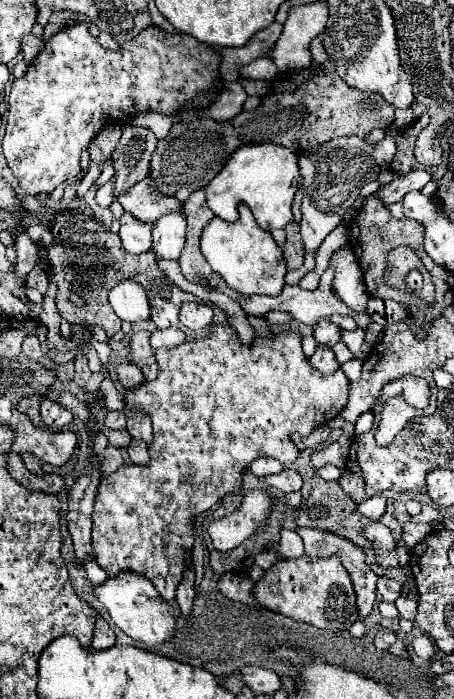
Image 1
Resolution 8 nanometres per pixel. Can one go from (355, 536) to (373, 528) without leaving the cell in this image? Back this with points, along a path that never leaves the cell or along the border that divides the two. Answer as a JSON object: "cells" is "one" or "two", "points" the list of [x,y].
{"cells":"two","points":[[371,521],[365,527],[363,535],[364,538],[367,538],[374,544],[376,562],[387,569],[398,568],[397,553]]}

